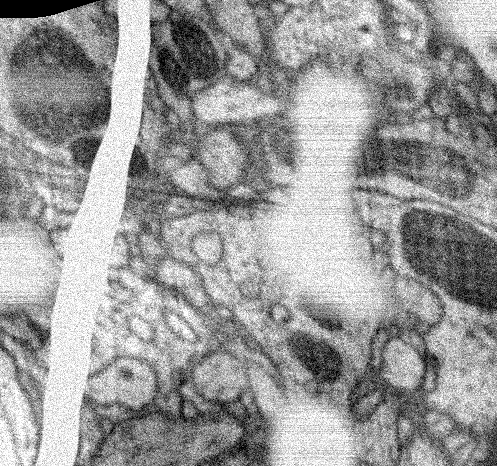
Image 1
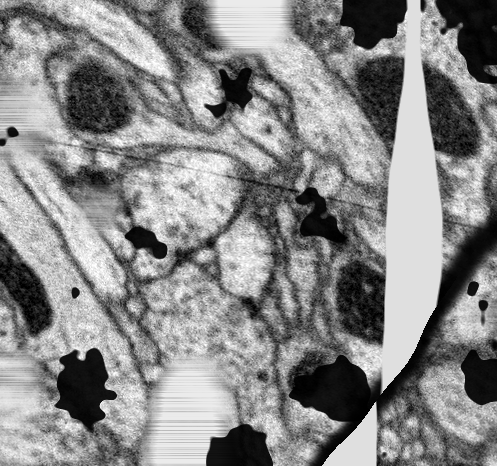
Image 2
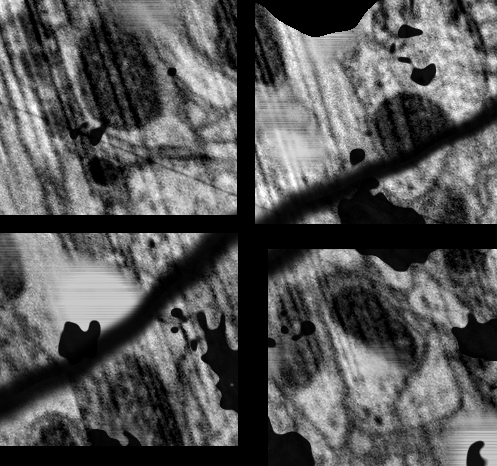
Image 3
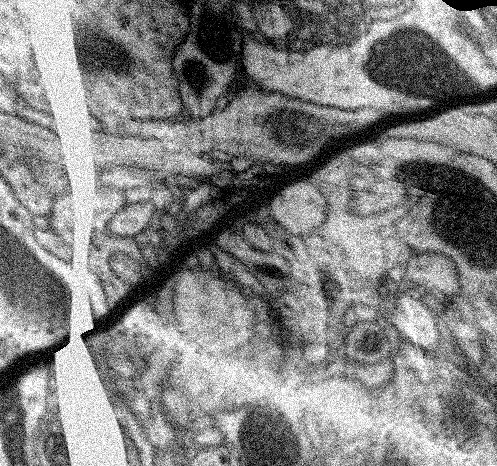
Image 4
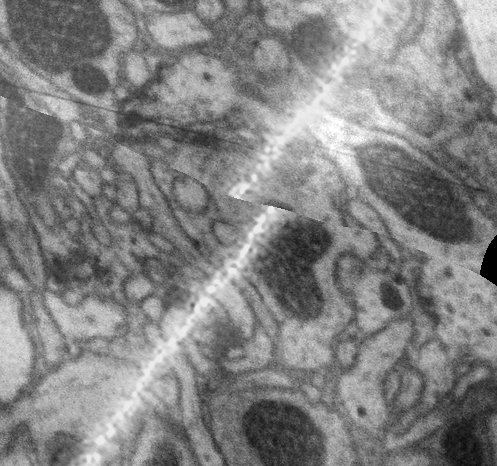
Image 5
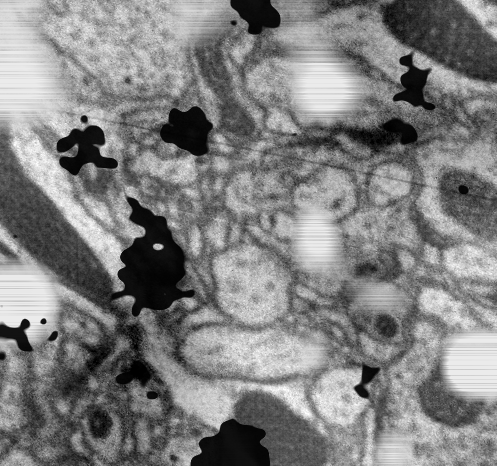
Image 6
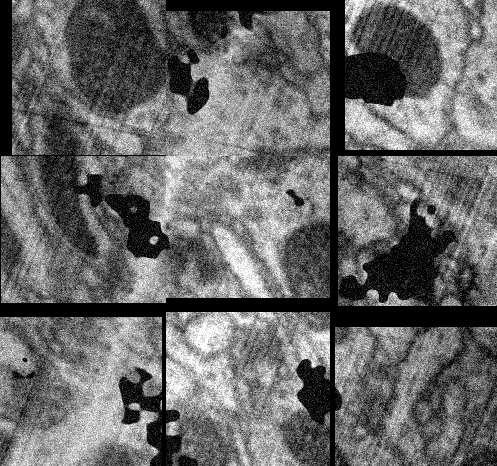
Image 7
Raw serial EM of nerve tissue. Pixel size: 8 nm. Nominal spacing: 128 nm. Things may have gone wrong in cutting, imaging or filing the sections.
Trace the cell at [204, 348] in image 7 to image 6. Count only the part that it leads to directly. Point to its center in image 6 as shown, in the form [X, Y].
[252, 286]

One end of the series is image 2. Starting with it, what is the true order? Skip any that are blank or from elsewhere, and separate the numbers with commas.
2, 3, 7, 5, 1, 4, 6

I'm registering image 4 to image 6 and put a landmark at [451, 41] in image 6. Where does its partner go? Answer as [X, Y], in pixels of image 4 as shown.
[433, 75]

